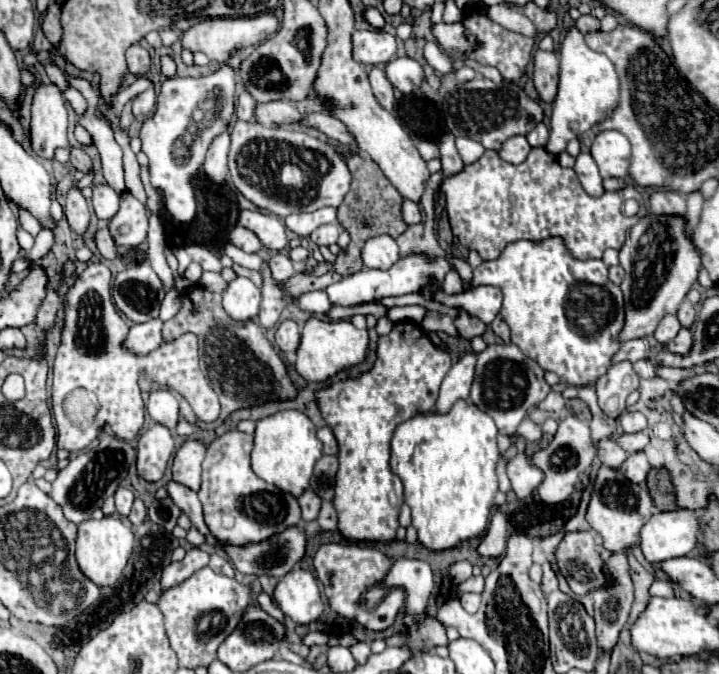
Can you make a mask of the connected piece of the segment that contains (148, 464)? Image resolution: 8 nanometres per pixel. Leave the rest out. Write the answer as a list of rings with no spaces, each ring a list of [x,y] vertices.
[[[151,424],[139,438],[137,446],[137,470],[145,480],[159,480],[167,468],[169,458],[175,452],[173,434],[163,424]]]

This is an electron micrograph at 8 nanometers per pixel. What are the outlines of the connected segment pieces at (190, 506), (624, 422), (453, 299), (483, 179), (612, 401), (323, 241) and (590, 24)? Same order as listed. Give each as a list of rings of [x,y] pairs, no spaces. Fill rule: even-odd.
[[[171,480],[171,482],[167,482],[167,484],[165,484],[165,488],[167,488],[169,498],[175,502],[175,506],[179,506],[179,508],[181,508],[181,510],[191,518],[193,526],[195,526],[199,532],[203,532],[203,534],[205,534],[207,544],[219,546],[219,544],[217,544],[217,540],[213,540],[213,536],[209,536],[209,532],[207,532],[207,528],[205,528],[203,512],[201,512],[201,502],[199,502],[199,498],[197,498],[197,492],[193,492],[191,488],[185,488],[183,484],[173,482],[173,480]]]
[[[627,410],[621,418],[619,418],[619,424],[623,428],[623,432],[631,434],[631,432],[639,432],[639,430],[645,430],[647,428],[647,420],[641,412],[635,412],[635,410]]]
[[[477,286],[461,294],[447,294],[439,290],[433,294],[431,300],[441,302],[445,306],[453,306],[453,308],[461,306],[471,316],[477,316],[481,322],[491,324],[501,308],[503,296],[501,296],[501,290],[495,286]]]
[[[533,148],[529,152],[527,160],[521,164],[503,162],[497,156],[497,152],[487,150],[481,156],[481,160],[477,160],[475,164],[465,166],[461,172],[457,172],[453,176],[447,176],[441,182],[441,192],[445,194],[445,210],[447,210],[453,234],[457,236],[461,246],[465,246],[467,250],[477,250],[483,260],[497,260],[509,242],[517,242],[517,240],[541,242],[541,240],[547,240],[553,236],[563,238],[565,248],[577,260],[601,258],[607,248],[619,250],[621,244],[625,242],[627,230],[639,220],[639,216],[647,214],[647,210],[643,206],[643,198],[633,186],[625,186],[615,192],[603,192],[601,196],[589,196],[581,188],[573,168],[563,168],[557,162],[557,158],[553,154],[549,154],[545,148]],[[629,198],[639,202],[639,216],[623,214],[623,204]]]
[[[621,362],[611,366],[605,376],[597,380],[595,386],[601,410],[609,418],[617,420],[625,410],[627,396],[639,388],[639,376],[633,372],[633,366],[629,362]]]
[[[325,224],[325,226],[319,226],[311,236],[311,242],[315,242],[317,246],[331,246],[337,242],[339,238],[339,228],[335,224]]]
[[[593,14],[581,16],[575,24],[577,24],[577,28],[579,28],[583,34],[587,34],[587,32],[591,32],[591,30],[599,30],[599,18],[595,18]]]

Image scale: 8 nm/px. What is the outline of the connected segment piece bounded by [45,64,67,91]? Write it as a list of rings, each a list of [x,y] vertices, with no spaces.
[[[53,64],[45,65],[45,70],[51,82],[53,82],[54,84],[57,84],[57,86],[59,86],[61,90],[65,91],[67,86],[67,81],[63,75],[62,70]]]

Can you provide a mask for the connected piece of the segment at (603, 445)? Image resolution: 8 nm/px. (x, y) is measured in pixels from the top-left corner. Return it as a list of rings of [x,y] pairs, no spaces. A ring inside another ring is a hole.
[[[603,438],[603,440],[599,440],[595,446],[597,446],[597,456],[599,456],[599,460],[601,460],[605,466],[609,466],[609,468],[619,468],[619,466],[623,464],[625,456],[627,456],[627,452],[625,452],[615,440],[611,440],[611,438]]]

